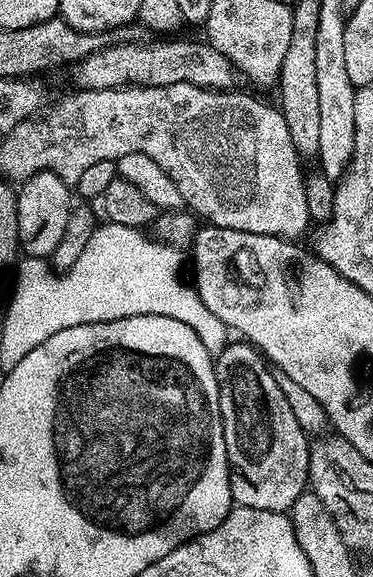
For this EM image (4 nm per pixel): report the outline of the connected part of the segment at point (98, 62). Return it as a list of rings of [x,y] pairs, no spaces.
[[[157,38],[153,44],[118,44],[112,42],[106,48],[97,50],[93,54],[89,54],[84,60],[78,60],[70,69],[71,76],[79,83],[78,87],[83,90],[105,90],[106,88],[148,88],[149,86],[177,86],[177,82],[185,82],[193,86],[201,86],[202,88],[214,88],[216,90],[231,90],[236,87],[237,73],[235,67],[229,62],[229,58],[225,58],[216,48],[212,48],[210,44],[199,40],[163,40],[167,38]]]

